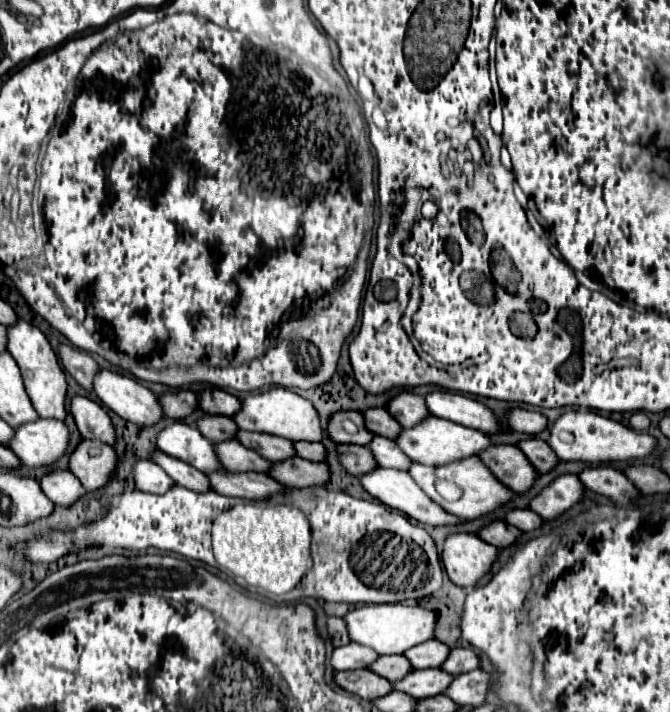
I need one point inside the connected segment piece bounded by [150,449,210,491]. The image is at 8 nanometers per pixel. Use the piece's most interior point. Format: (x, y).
(184, 474)

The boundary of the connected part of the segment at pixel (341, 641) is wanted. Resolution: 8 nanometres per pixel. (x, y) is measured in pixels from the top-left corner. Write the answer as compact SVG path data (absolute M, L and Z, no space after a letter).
M328 617L328 621L326 621L326 631L328 631L334 647L350 643L348 633L346 633L346 625L344 625L344 621L342 621L340 617Z

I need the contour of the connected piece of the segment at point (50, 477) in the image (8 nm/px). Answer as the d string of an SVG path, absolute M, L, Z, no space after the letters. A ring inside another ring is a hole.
M50 469L46 475L42 475L40 489L56 505L72 505L86 493L82 483L70 471L60 469Z

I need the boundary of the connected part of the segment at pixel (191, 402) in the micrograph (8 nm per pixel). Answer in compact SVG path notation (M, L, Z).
M184 389L174 391L174 393L158 395L158 403L160 403L164 415L170 417L170 419L182 419L182 417L190 415L194 411L194 407L198 405L194 393L184 391Z

